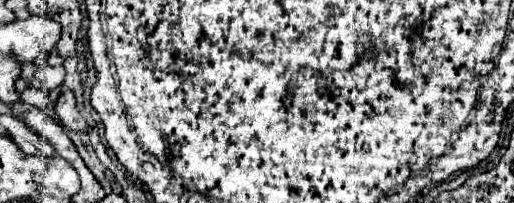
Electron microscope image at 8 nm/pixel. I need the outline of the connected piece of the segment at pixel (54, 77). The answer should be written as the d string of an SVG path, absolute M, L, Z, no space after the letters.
M55 65L55 67L47 67L47 79L41 79L41 77L37 75L37 77L31 81L31 85L37 87L37 89L51 91L53 87L61 85L63 79L65 79L65 69L63 69L63 65Z

